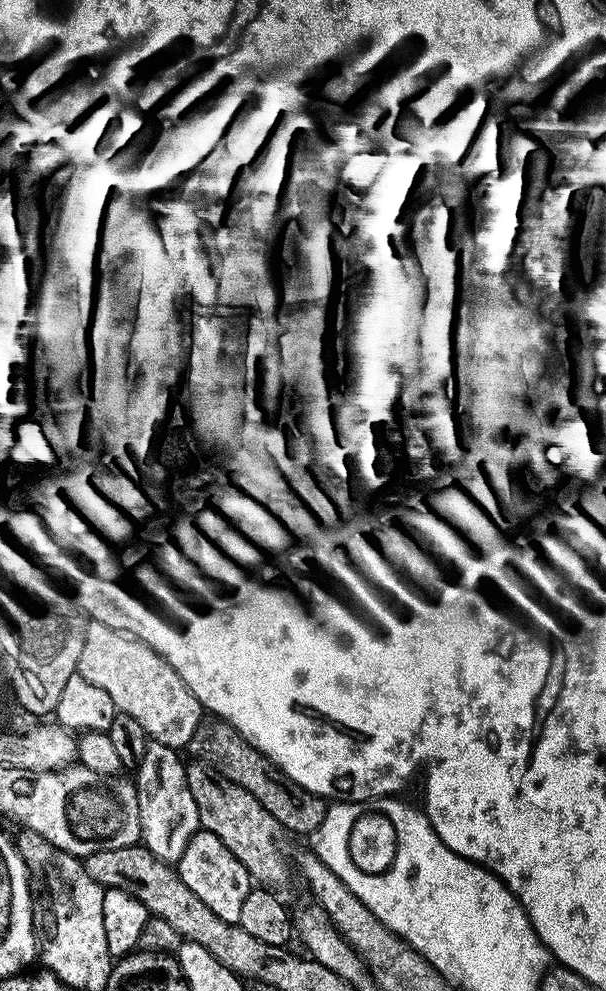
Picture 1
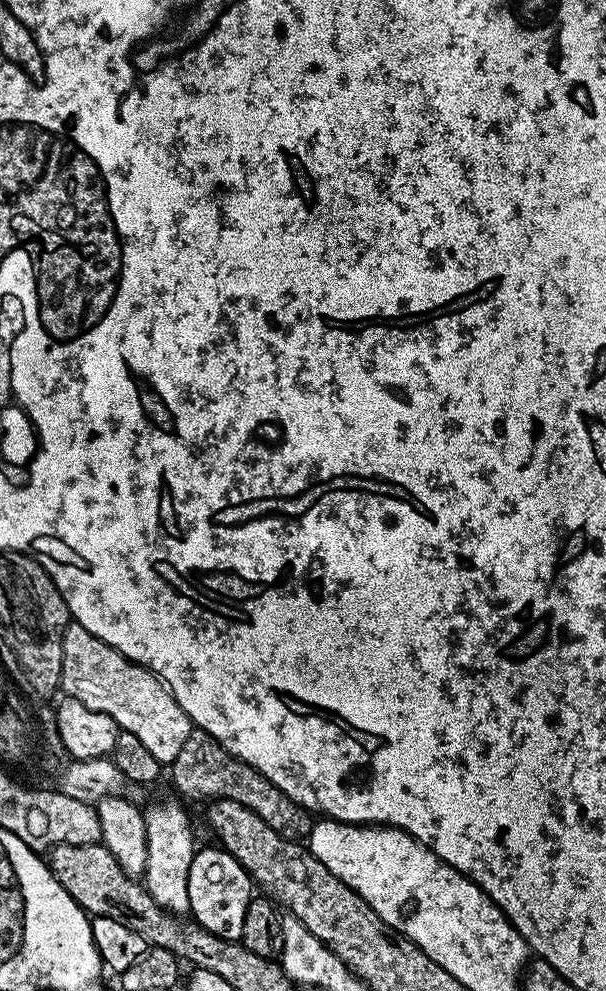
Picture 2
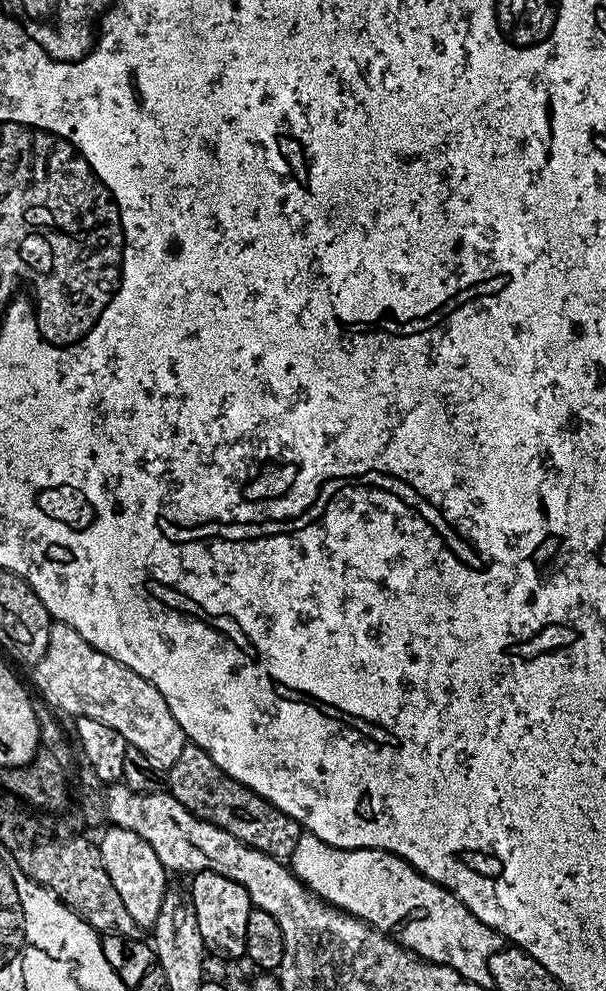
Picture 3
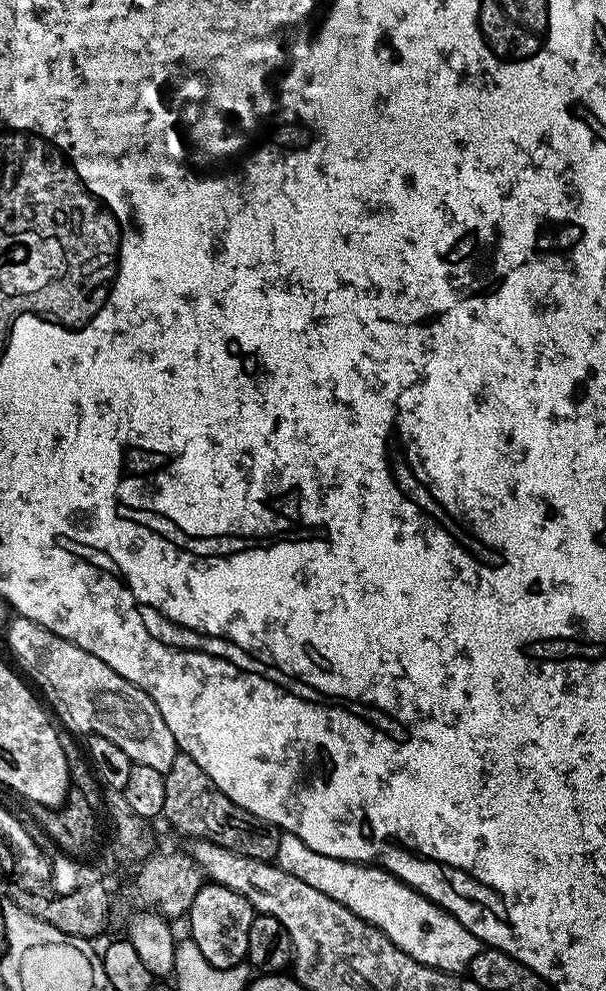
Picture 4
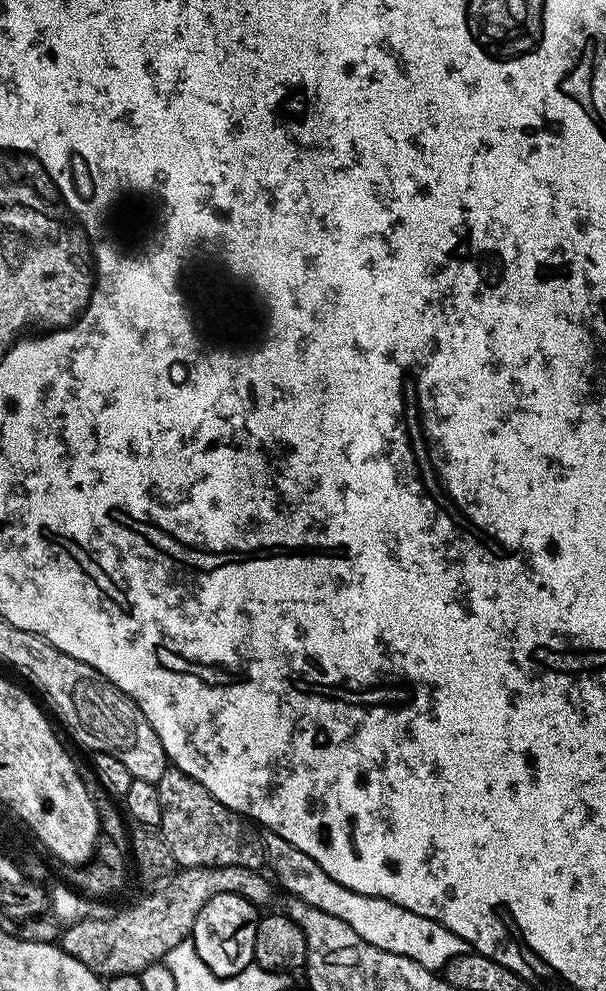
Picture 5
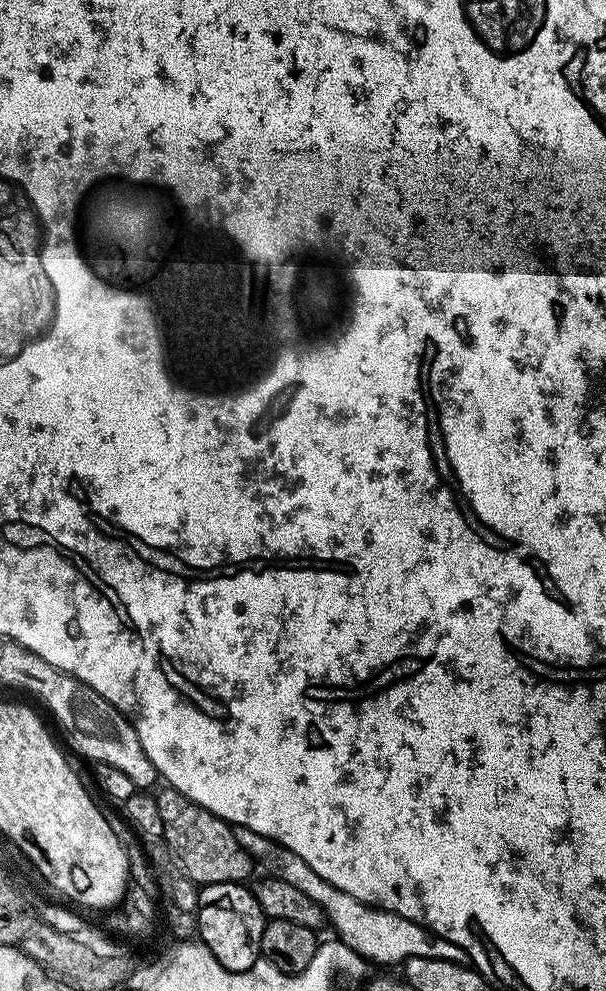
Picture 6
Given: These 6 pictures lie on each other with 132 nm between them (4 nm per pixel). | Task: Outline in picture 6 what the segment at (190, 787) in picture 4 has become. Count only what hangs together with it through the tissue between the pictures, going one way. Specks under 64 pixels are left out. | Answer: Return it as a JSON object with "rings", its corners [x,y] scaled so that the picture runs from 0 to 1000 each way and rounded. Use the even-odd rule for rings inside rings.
{"rings":[[[271,793],[266,799],[256,800],[261,809],[261,818],[267,824],[267,848],[279,860],[284,861],[289,871],[299,880],[317,889],[318,893],[338,892],[394,892],[408,889],[408,884],[416,880],[419,865],[409,857],[398,854],[389,845],[384,832],[347,817],[327,813],[314,805],[307,805],[294,797]]]}

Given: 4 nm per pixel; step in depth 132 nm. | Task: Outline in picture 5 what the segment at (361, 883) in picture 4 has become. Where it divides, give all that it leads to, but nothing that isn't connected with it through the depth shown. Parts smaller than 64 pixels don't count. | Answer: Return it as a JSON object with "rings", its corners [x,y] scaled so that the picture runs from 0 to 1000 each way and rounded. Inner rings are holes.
{"rings":[[[446,839],[434,841],[436,862],[441,875],[449,875],[447,883],[470,896],[480,905],[503,908],[512,914],[530,916],[538,922],[551,922],[551,926],[564,926],[591,947],[604,947],[611,955],[624,955],[624,959],[637,959],[644,963],[663,963],[698,977],[731,978],[749,967],[774,960],[772,953],[756,942],[736,938],[723,928],[711,928],[696,922],[683,922],[663,914],[622,904],[591,902],[545,886],[512,862],[498,862],[492,854],[479,854],[472,846]]]}

